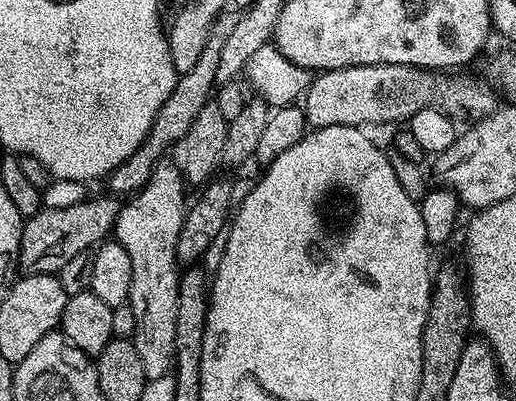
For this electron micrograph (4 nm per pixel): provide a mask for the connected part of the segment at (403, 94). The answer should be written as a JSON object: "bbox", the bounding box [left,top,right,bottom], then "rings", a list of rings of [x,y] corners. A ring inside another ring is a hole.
{"bbox":[303,65,498,129],"rings":[[[348,65],[342,69],[326,69],[318,72],[316,76],[310,80],[309,89],[305,92],[303,98],[303,108],[305,110],[305,124],[313,129],[322,129],[323,127],[331,127],[332,125],[356,125],[358,127],[370,127],[369,125],[393,125],[396,121],[401,123],[408,122],[409,118],[414,117],[419,111],[424,109],[434,109],[440,113],[448,113],[450,115],[458,115],[457,113],[466,113],[469,119],[482,119],[488,117],[490,113],[498,108],[498,94],[492,85],[484,80],[476,81],[473,77],[457,77],[461,75],[448,75],[438,73],[432,69],[416,69],[413,65]]]}

